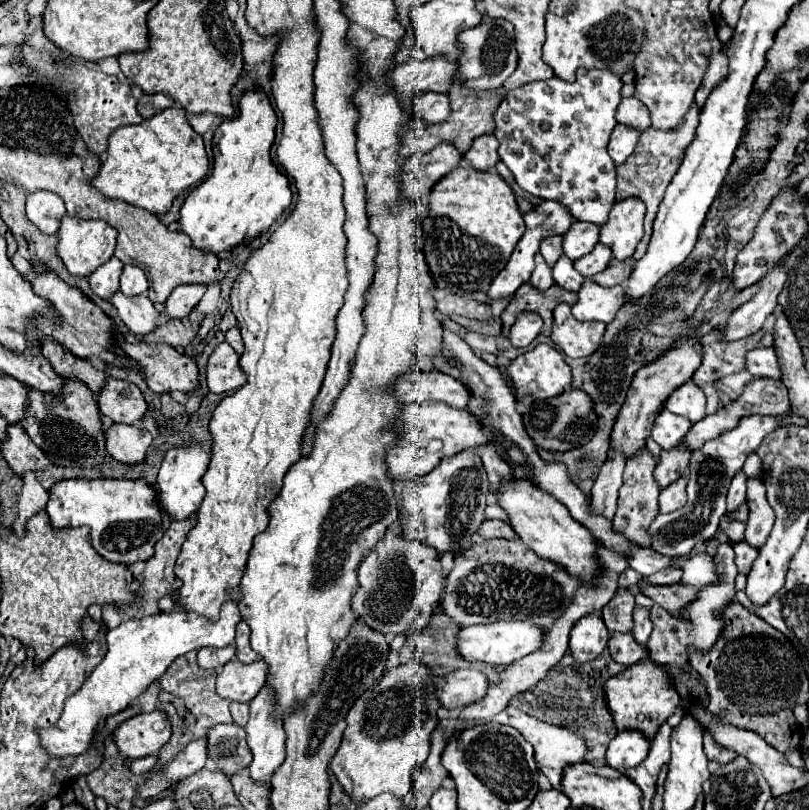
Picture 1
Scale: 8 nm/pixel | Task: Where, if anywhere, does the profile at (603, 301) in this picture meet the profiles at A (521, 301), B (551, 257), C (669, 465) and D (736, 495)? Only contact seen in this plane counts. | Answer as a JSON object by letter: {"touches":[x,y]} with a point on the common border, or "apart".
{"A":{"touches":[576,299]},"B":"apart","C":"apart","D":"apart"}

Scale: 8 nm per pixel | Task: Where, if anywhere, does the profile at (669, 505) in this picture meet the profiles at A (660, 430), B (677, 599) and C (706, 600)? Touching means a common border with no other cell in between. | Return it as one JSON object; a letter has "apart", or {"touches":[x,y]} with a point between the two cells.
{"A":"apart","B":"apart","C":"apart"}

